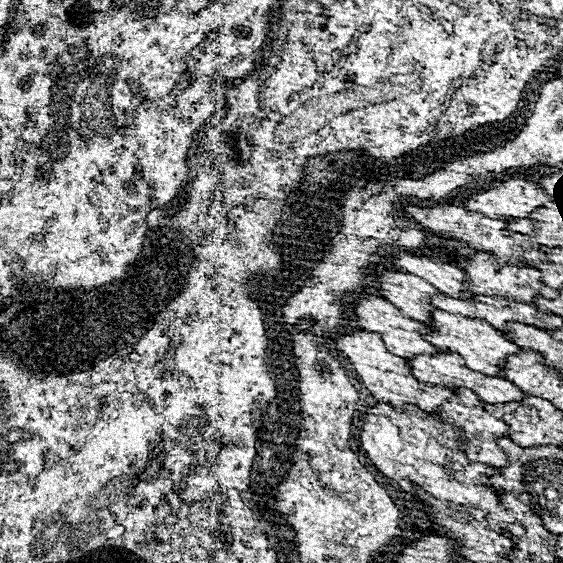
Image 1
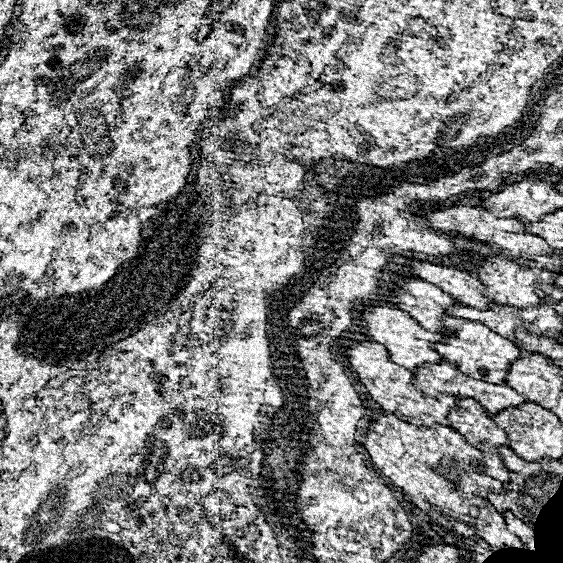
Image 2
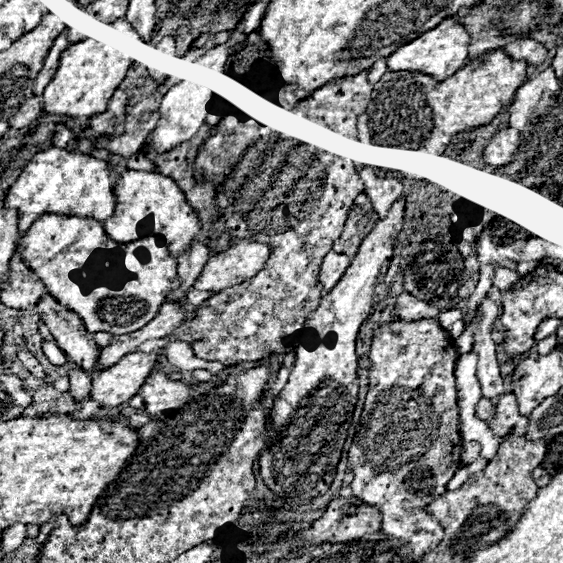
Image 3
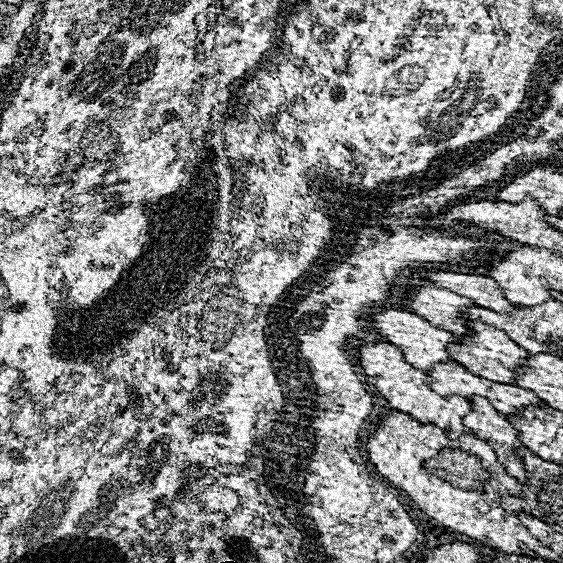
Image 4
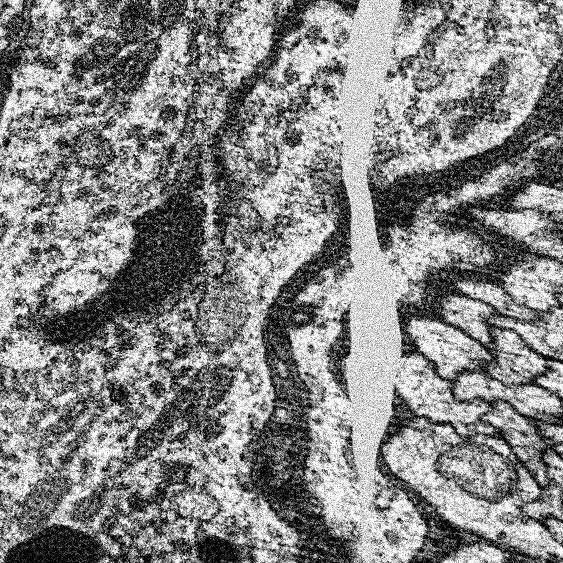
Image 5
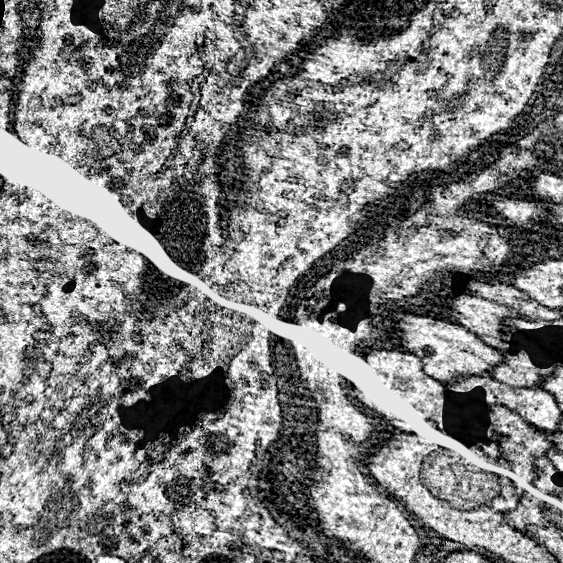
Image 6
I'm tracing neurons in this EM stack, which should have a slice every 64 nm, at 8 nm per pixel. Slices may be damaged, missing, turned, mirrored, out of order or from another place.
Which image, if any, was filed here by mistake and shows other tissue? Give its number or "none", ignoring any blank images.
3

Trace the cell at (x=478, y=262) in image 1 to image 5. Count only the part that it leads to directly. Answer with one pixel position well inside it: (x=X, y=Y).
(x=533, y=283)

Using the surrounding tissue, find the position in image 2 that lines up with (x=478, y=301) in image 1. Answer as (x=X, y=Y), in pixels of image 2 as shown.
(x=477, y=302)

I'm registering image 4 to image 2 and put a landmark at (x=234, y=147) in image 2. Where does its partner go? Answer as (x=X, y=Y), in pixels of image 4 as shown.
(x=238, y=138)

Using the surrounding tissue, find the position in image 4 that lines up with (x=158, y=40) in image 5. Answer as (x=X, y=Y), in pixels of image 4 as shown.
(x=166, y=33)

